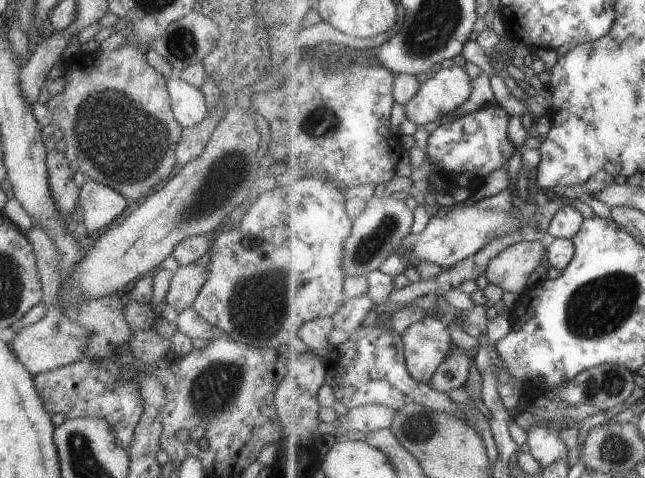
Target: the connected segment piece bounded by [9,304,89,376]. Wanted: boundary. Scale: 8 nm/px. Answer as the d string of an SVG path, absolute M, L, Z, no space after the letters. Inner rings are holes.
M57 305L46 308L45 316L37 323L21 328L9 343L19 361L32 376L52 369L60 368L85 357L88 331L78 323L70 320Z

